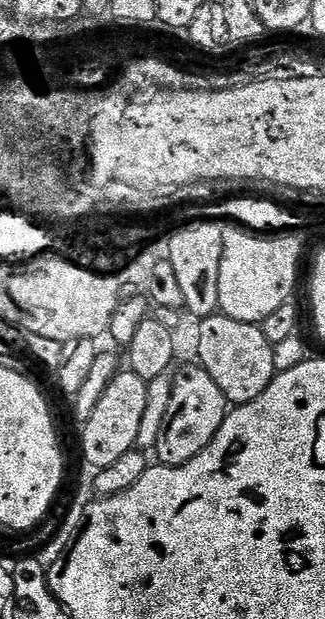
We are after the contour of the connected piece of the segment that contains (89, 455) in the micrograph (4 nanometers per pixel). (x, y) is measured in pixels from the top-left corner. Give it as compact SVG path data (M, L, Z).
M131 370L119 371L117 376L108 382L100 402L82 427L82 456L97 470L112 466L112 462L120 462L124 454L135 451L140 422L144 422L144 406L148 404L147 381Z

